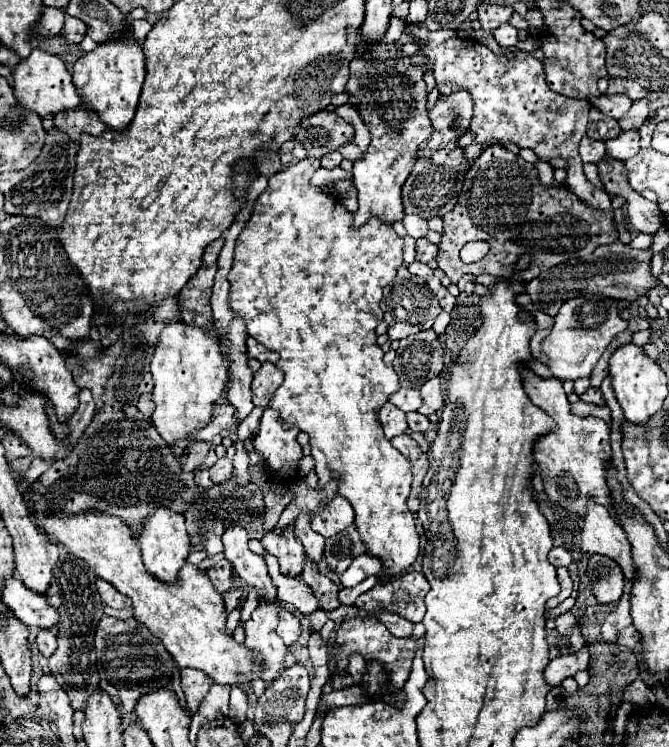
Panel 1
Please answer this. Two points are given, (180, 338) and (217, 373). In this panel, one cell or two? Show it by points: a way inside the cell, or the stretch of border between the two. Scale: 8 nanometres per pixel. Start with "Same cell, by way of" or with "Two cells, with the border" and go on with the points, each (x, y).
Same cell, by way of (197, 354)

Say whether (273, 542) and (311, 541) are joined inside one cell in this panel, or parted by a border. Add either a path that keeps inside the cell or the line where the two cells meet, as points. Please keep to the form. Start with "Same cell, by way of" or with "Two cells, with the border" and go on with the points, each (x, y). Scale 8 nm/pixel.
Two cells, with the border (294, 524), (298, 542), (302, 543), (306, 556)

